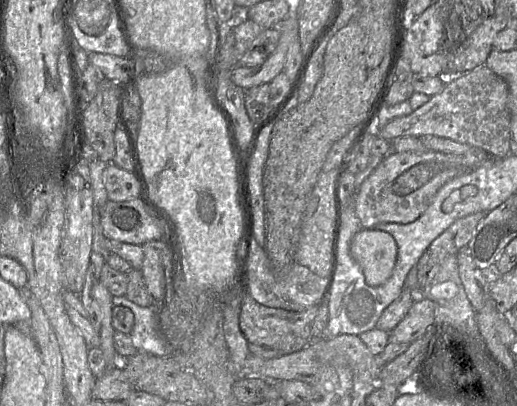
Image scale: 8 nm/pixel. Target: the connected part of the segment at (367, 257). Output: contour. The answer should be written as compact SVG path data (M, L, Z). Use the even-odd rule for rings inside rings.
M363 228L350 242L350 253L361 267L369 286L384 284L391 276L397 259L397 244L387 232Z

